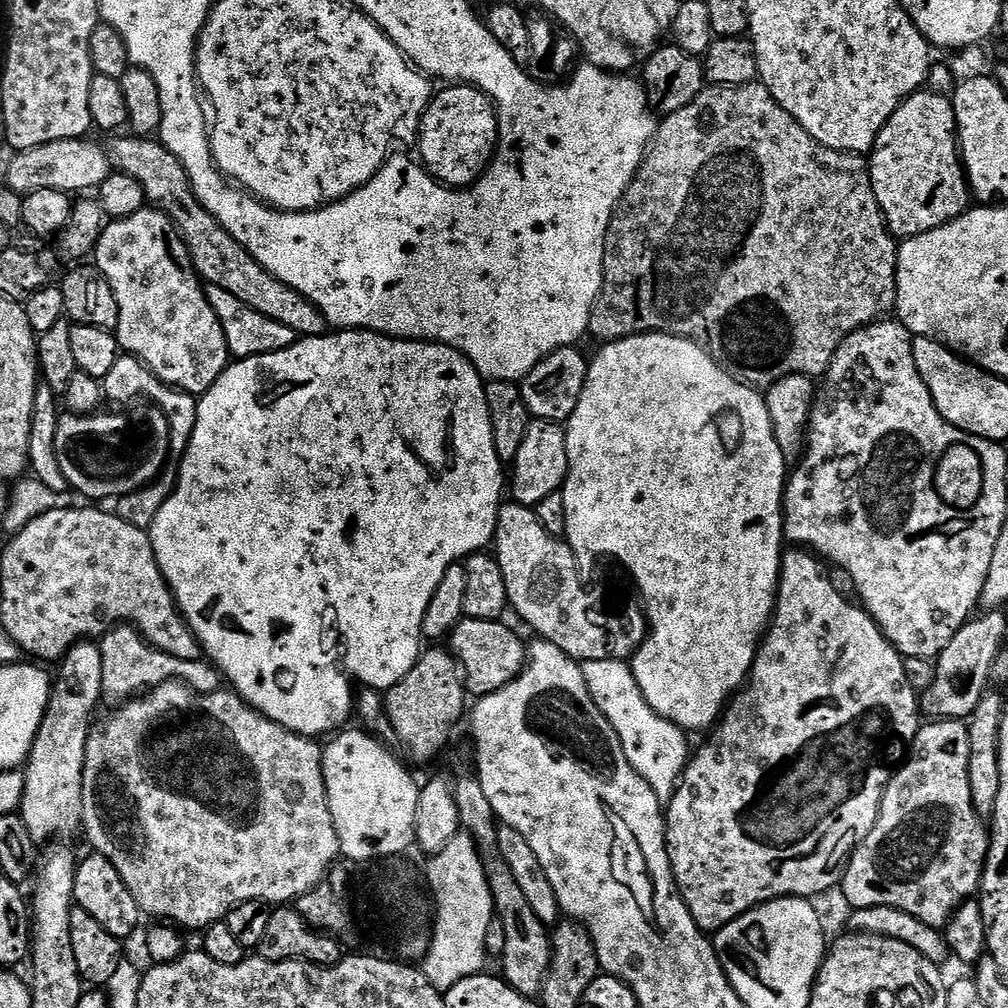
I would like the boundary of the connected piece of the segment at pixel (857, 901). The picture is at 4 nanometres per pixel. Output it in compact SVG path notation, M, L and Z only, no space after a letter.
M938 719L925 723L910 746L906 763L888 784L874 830L866 834L848 861L842 889L849 909L894 906L894 910L914 914L926 926L943 929L957 908L981 891L989 835L985 817L977 813L972 802L972 747L967 723Z

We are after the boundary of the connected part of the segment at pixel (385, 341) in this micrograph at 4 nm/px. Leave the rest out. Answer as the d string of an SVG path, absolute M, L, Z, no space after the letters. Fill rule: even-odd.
M332 330L322 336L306 336L297 339L289 348L278 350L274 354L251 356L245 360L236 360L229 363L228 369L220 375L218 382L210 386L210 390L199 397L197 406L197 425L194 426L193 436L188 439L188 448L179 458L176 488L162 502L162 510L158 510L158 518L154 518L150 529L154 558L162 570L165 582L172 591L172 597L180 607L184 620L192 627L193 634L204 647L204 656L216 665L221 677L230 683L231 691L242 697L256 712L262 713L266 718L278 722L286 730L296 732L300 736L313 738L327 737L337 730L343 729L348 715L354 712L354 692L352 696L352 680L357 680L364 688L387 690L394 687L416 665L422 655L422 622L426 618L426 606L430 606L430 598L434 598L434 590L438 590L438 582L446 575L451 564L459 564L465 558L483 553L496 539L498 514L502 501L506 496L506 468L498 458L498 450L494 450L494 434L490 422L490 410L486 406L484 393L485 381L480 377L475 366L458 350L445 344L434 344L423 340L396 340L392 336L383 336L377 332L363 330Z

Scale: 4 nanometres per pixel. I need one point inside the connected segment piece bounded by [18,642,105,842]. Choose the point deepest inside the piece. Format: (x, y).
(52, 800)

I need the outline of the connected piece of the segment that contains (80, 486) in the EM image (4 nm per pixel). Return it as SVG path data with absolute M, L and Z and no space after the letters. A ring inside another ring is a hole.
M147 406L148 408L136 408L133 412L130 410L120 410L115 416L108 412L105 416L101 414L92 414L87 418L75 414L61 415L56 431L56 457L58 466L62 466L62 474L66 478L69 489L74 493L81 492L84 496L89 496L89 501L104 502L107 496L119 498L128 496L131 492L137 492L140 488L146 488L153 480L159 477L160 473L165 471L164 464L170 460L169 455L169 429L166 417L156 406Z

